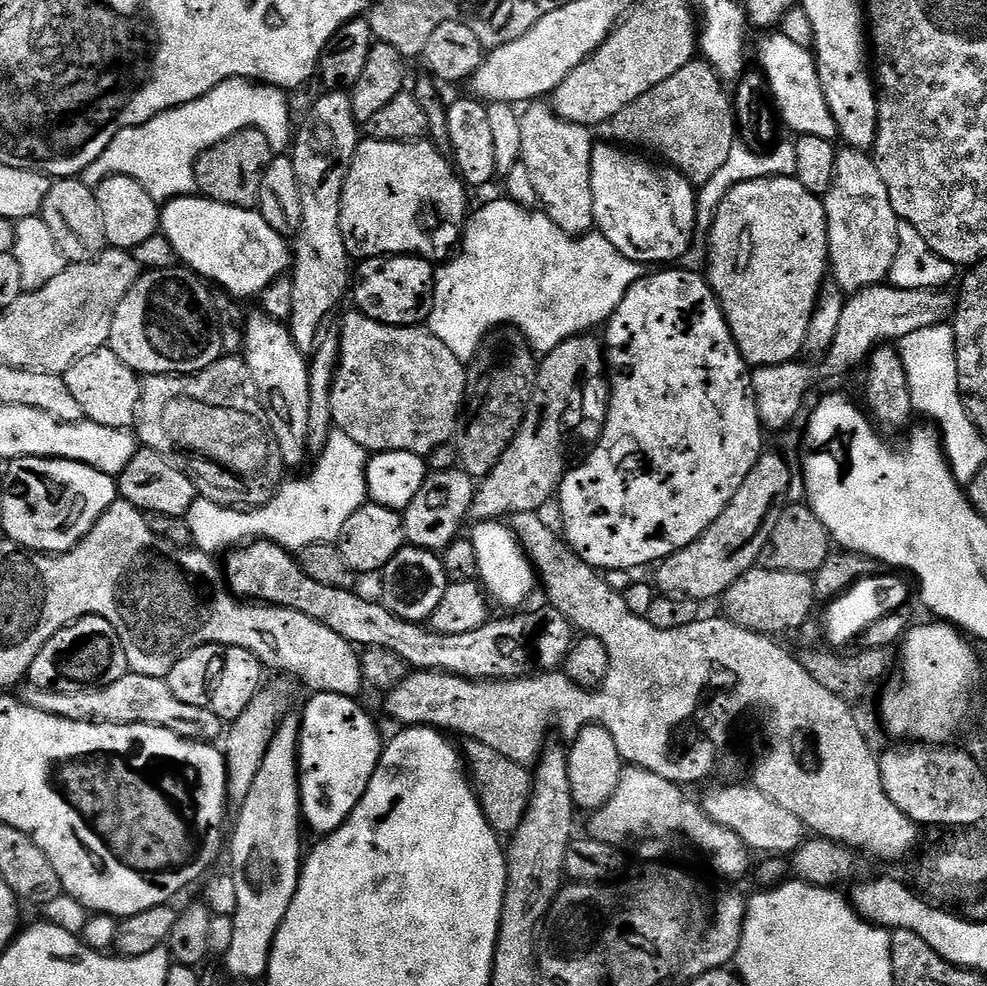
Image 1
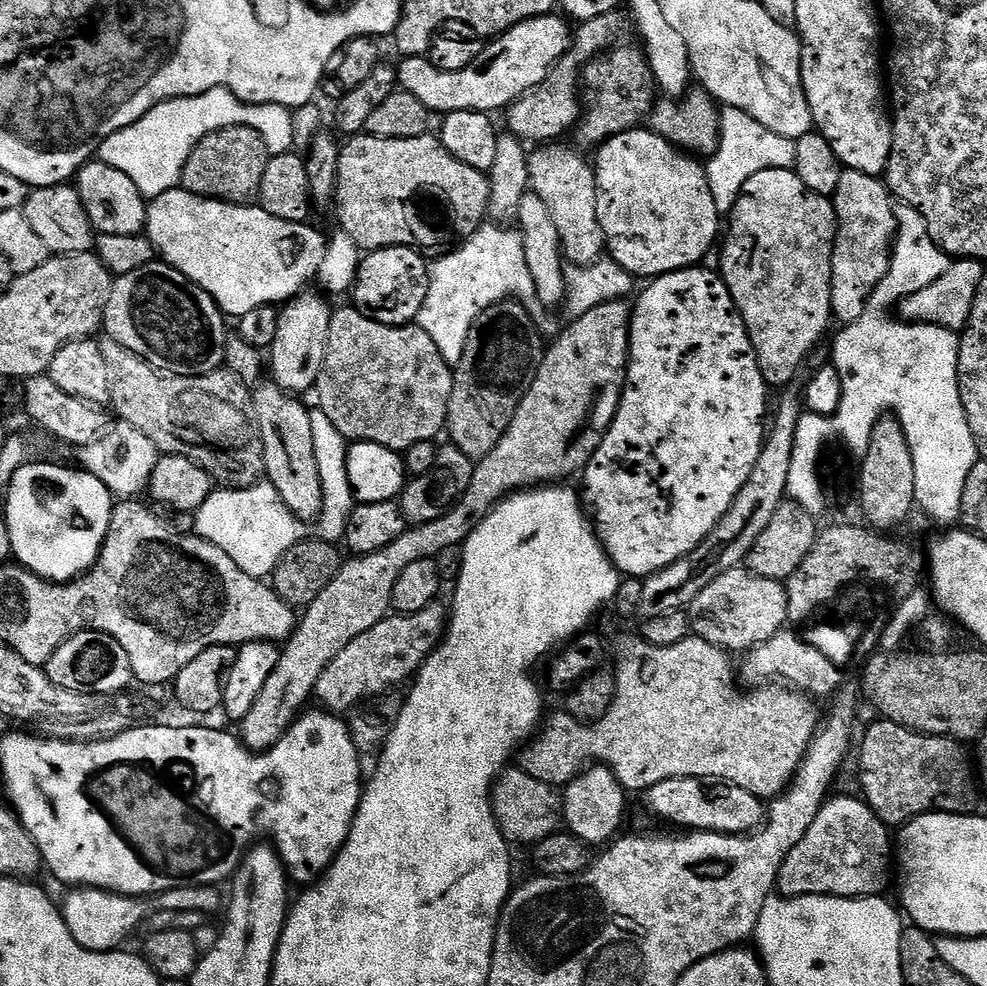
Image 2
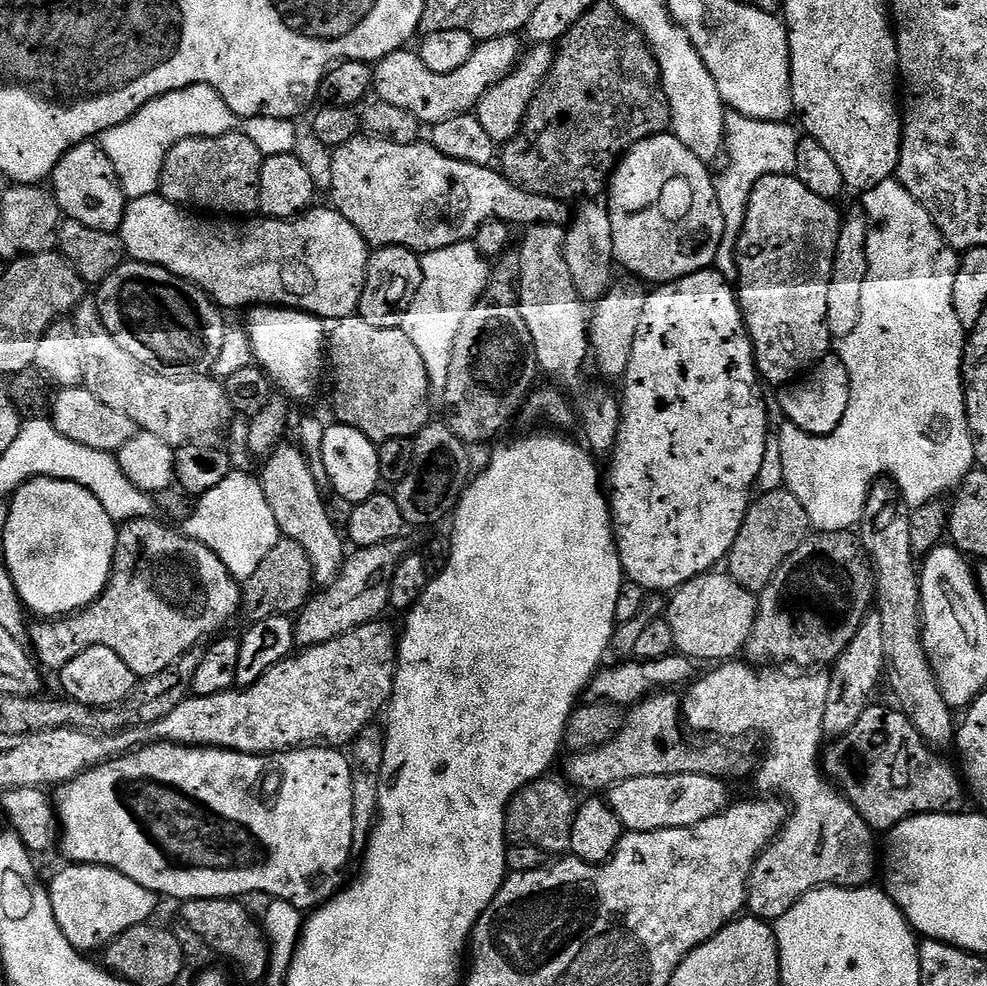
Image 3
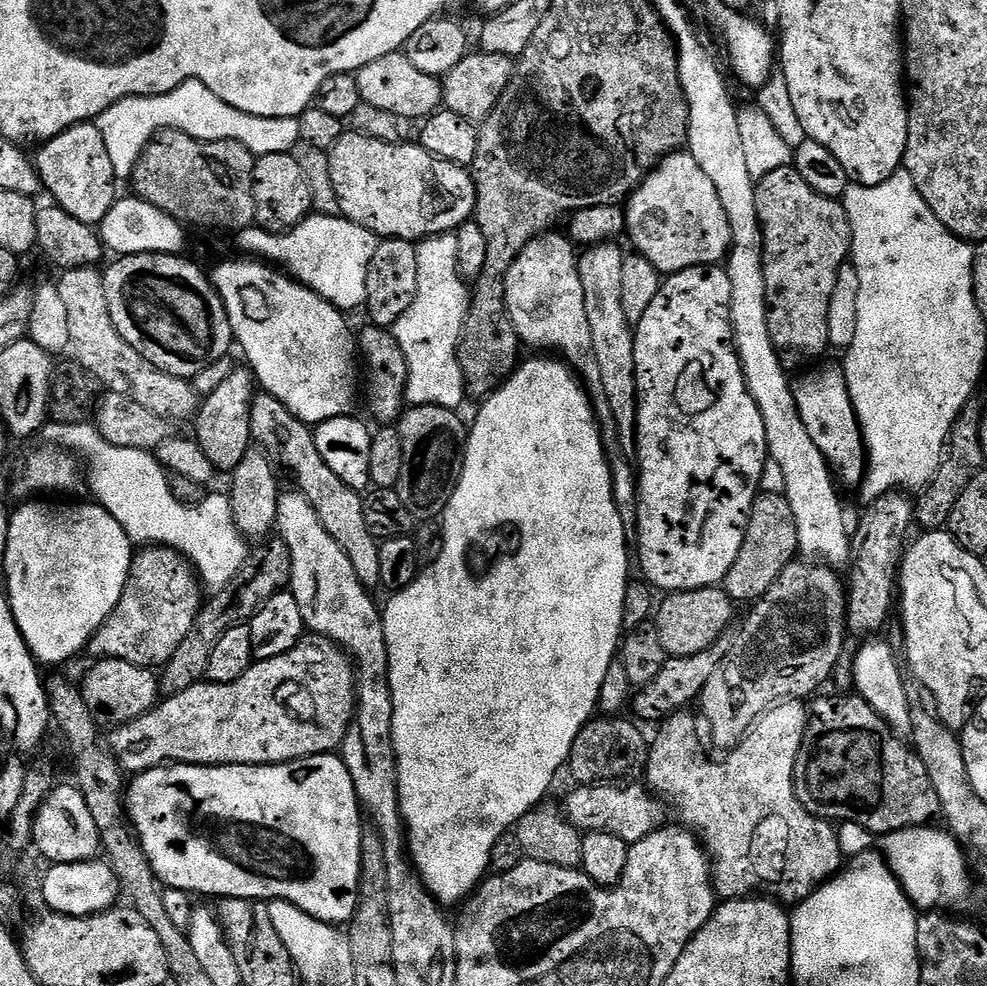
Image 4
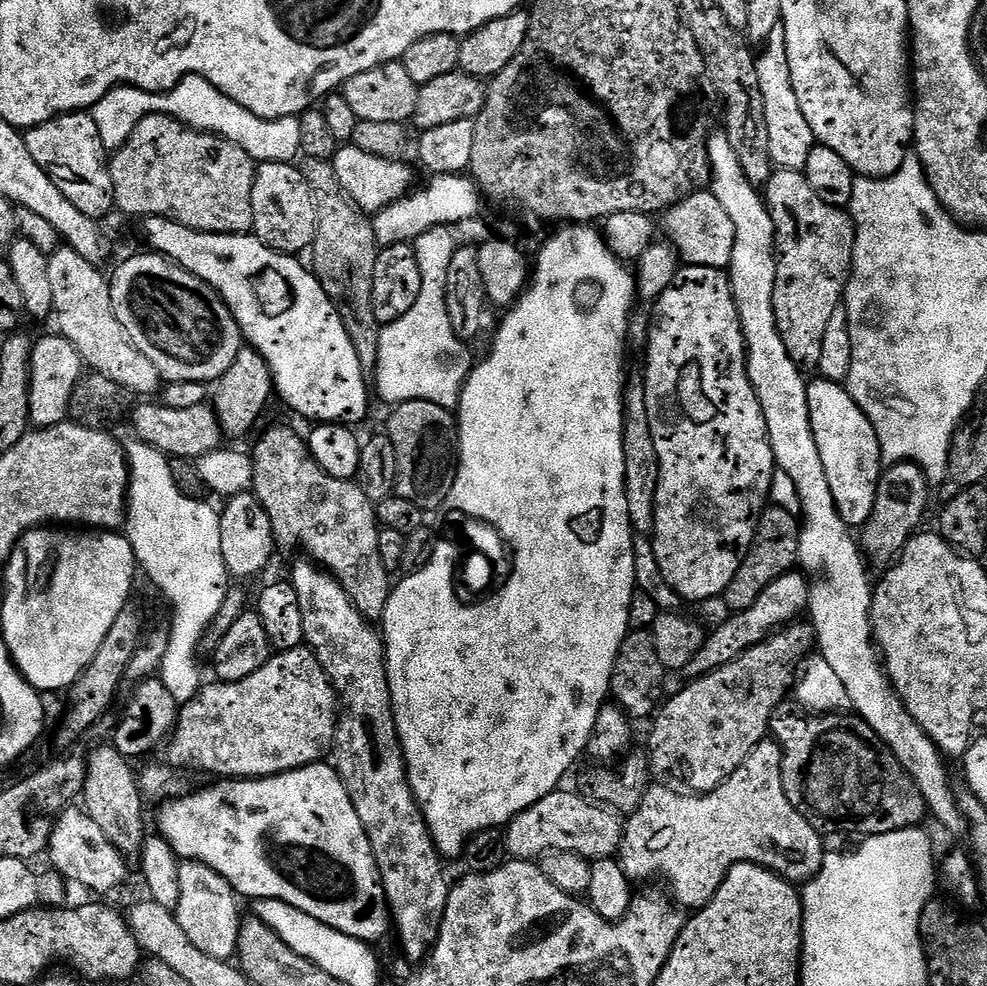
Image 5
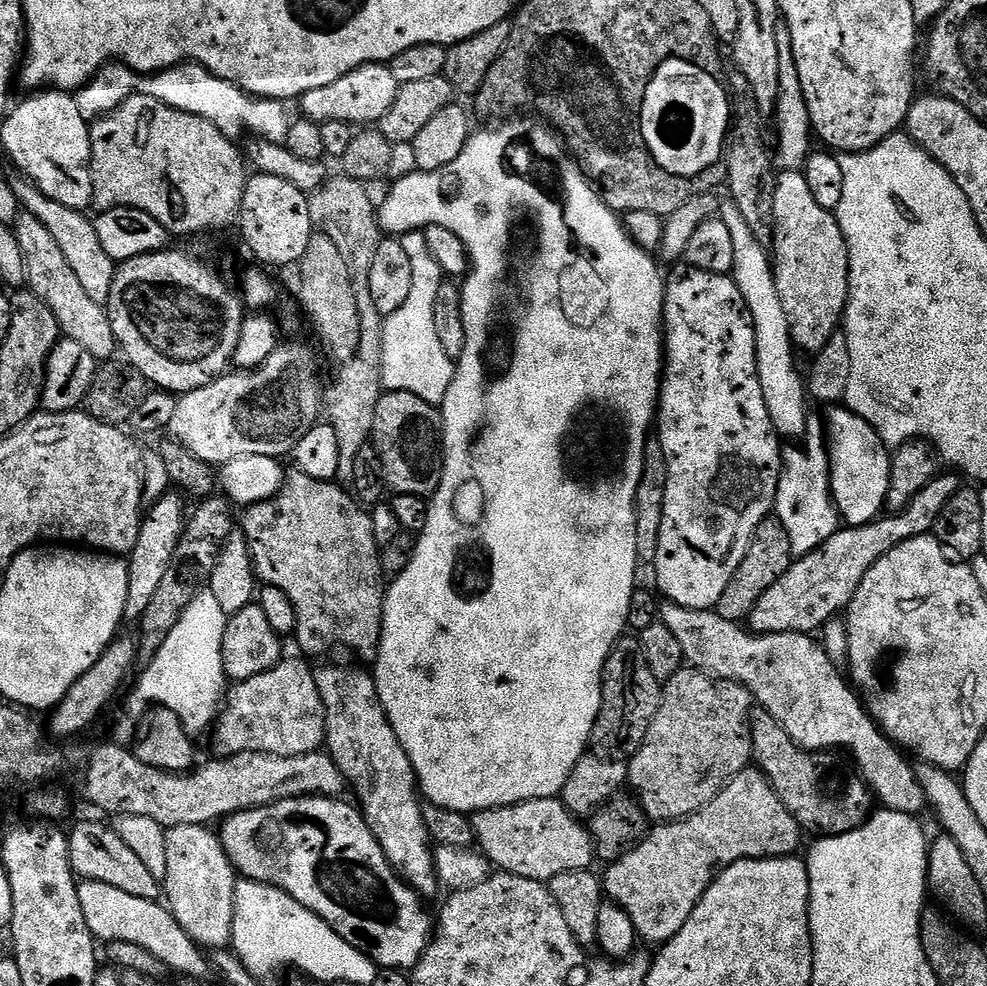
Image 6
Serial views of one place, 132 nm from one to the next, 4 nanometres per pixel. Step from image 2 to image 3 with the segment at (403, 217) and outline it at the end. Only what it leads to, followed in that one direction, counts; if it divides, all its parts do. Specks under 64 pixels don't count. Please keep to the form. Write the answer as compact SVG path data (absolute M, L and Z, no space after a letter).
M361 134L354 137L350 142L346 142L341 148L335 149L332 154L332 187L330 189L332 201L331 207L344 216L346 222L350 222L357 228L358 234L362 236L366 244L373 249L378 248L411 248L417 253L423 254L433 252L439 248L449 248L455 244L463 244L471 241L477 230L481 228L488 220L503 220L509 226L524 224L531 226L534 224L559 224L567 225L571 221L574 212L570 207L569 201L556 194L545 194L543 192L528 192L526 189L515 184L504 175L503 171L497 170L492 166L474 166L470 162L458 162L454 158L446 158L446 154L439 152L437 148L432 147L428 142L417 142L415 144L399 144L389 140L379 140L378 137L371 134Z

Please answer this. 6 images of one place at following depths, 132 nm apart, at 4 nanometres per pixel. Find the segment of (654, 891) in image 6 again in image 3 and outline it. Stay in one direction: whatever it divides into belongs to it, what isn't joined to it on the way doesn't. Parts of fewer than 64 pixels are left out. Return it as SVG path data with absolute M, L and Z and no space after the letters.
M742 660L725 661L713 668L716 669L706 673L704 677L701 675L693 679L687 689L689 692L683 693L683 723L687 727L689 724L696 732L713 732L716 735L713 737L716 738L761 732L768 739L768 753L756 772L756 784L764 791L761 793L783 794L790 801L790 815L784 828L764 849L764 853L752 868L748 879L747 911L760 920L774 922L815 888L869 887L875 881L872 879L875 876L877 879L878 876L878 844L876 848L877 837L874 835L874 829L864 821L862 814L858 814L858 810L839 787L833 786L825 779L818 767L818 757L826 740L824 719L826 697L830 691L829 673L824 670L812 670L807 674L791 676L788 673L791 671L788 670L777 670L772 666L756 667Z

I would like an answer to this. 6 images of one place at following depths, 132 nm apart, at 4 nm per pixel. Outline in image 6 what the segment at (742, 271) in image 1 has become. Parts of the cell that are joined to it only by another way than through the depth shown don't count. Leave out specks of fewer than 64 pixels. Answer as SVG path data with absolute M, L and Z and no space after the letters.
M803 171L783 172L776 178L774 210L772 211L772 239L770 255L774 261L778 302L786 314L793 345L801 353L815 354L830 342L830 338L841 327L844 308L848 304L848 247L846 238L836 221L835 212L827 212L814 198Z

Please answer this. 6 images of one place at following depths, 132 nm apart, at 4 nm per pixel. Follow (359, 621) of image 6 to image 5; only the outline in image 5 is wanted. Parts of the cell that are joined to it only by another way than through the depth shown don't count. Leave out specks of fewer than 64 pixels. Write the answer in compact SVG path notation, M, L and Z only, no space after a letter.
M284 424L266 429L250 448L250 455L254 466L251 491L266 510L277 545L281 549L300 547L309 561L339 580L350 602L365 618L383 621L394 580L388 577L390 570L378 554L382 529L373 500L362 494L355 479L339 480L326 474L312 456L307 439Z

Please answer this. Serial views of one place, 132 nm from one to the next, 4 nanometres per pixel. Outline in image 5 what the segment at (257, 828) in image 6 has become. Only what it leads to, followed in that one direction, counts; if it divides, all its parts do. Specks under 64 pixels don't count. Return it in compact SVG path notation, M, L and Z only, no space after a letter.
M328 762L307 764L301 768L295 768L289 772L283 772L277 776L262 776L259 778L224 778L219 782L212 782L209 788L200 788L197 792L189 791L179 798L173 798L161 803L159 835L175 850L181 861L196 861L205 864L221 875L229 883L237 897L245 896L249 902L257 900L277 900L286 902L302 914L310 914L310 918L318 918L326 926L338 930L355 940L373 942L380 940L390 932L390 913L388 900L384 897L384 887L380 884L380 875L374 862L374 854L370 850L370 842L366 838L366 830L354 810L354 802L350 802L350 794L342 782L342 778L336 773L335 767Z

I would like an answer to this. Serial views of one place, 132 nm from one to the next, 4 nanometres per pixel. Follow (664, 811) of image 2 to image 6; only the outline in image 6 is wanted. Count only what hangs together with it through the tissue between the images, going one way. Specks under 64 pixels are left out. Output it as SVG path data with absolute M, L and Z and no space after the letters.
M538 798L511 808L491 808L471 817L479 851L489 865L522 878L547 882L570 870L591 869L594 861L592 834L559 798Z

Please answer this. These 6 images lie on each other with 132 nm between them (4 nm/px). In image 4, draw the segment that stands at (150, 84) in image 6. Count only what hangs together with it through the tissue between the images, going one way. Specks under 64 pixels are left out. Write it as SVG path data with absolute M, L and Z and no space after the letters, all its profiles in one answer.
M200 80L182 82L182 86L161 96L128 96L96 117L94 123L102 134L102 142L106 142L110 163L120 182L131 181L140 155L158 132L185 132L196 140L233 140L246 146L246 150L250 150L257 158L266 154L291 152L301 143L300 121L297 117L258 118L254 114L246 114L222 102L222 98L218 98L218 94L214 94L214 90L210 90Z

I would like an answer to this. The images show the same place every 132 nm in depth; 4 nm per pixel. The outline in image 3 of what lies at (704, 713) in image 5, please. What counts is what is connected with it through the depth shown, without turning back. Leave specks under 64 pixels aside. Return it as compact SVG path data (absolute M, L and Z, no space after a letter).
M851 531L816 532L815 534L809 535L808 539L804 541L804 544L798 546L798 550L794 550L794 554L790 554L790 558L786 558L786 562L782 562L782 566L778 570L778 574L774 574L770 586L766 586L764 591L759 593L754 630L750 634L746 649L747 659L756 666L768 666L771 664L776 666L792 666L788 664L797 664L800 667L797 669L800 670L812 670L817 666L831 666L835 664L836 659L846 650L846 646L850 646L854 634L858 634L860 623L863 622L865 616L869 615L871 608L868 607L871 604L873 607L875 600L876 574L869 554L864 548L864 543L860 540L859 535L853 534Z

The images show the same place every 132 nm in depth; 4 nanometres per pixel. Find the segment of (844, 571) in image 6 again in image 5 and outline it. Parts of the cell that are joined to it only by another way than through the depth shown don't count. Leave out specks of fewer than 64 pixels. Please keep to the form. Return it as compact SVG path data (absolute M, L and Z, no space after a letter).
M793 570L774 578L774 582L770 582L770 586L766 586L766 590L762 590L762 594L758 594L754 606L741 612L728 614L728 617L713 632L709 631L705 635L698 654L694 654L694 658L690 658L688 665L682 669L683 675L688 680L697 680L710 674L714 670L726 666L726 662L734 662L734 658L738 658L756 644L761 644L777 630L799 621L805 615L808 606L809 587L810 584L805 573L800 570Z

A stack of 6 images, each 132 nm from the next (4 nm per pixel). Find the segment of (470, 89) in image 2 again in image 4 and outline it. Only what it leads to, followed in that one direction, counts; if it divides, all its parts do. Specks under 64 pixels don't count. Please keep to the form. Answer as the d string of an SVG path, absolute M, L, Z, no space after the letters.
M403 51L391 52L362 66L355 77L363 103L374 106L377 110L386 110L389 114L402 114L402 118L413 122L423 121L442 104L441 81L430 74L422 74L422 70L412 65Z

